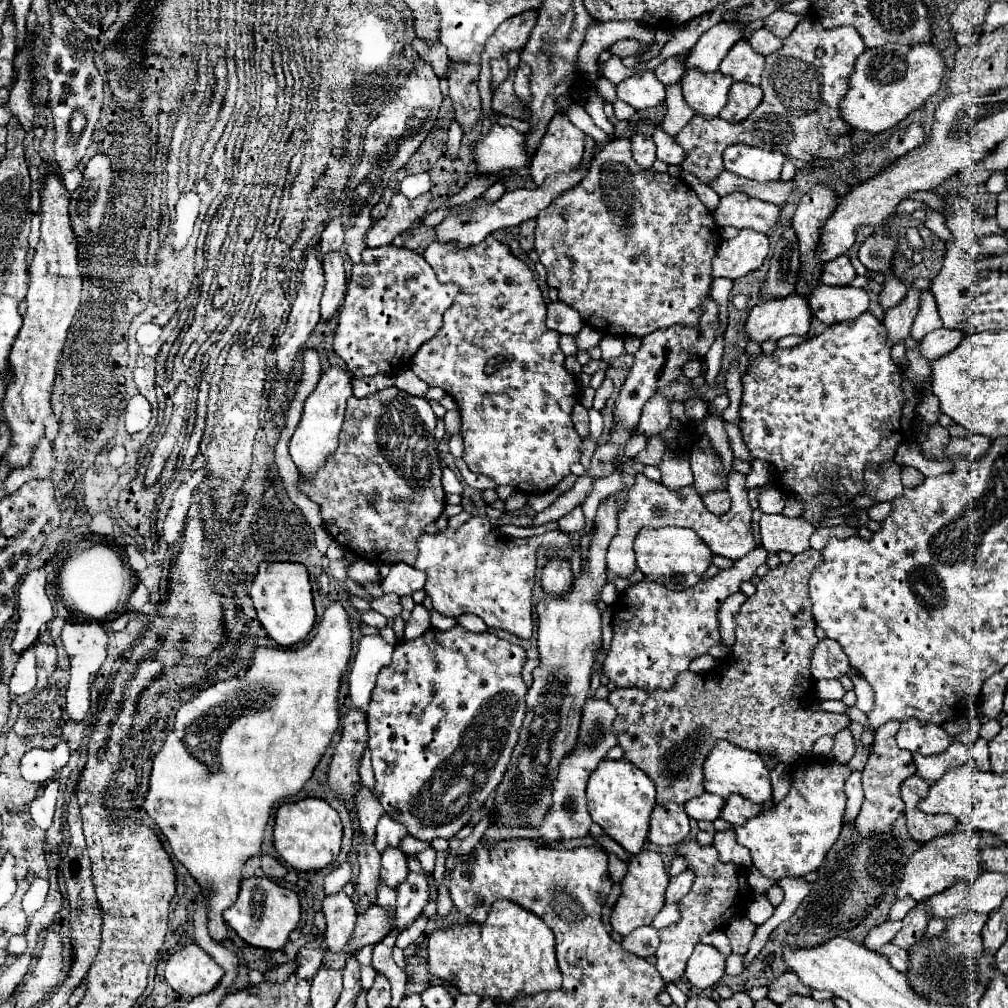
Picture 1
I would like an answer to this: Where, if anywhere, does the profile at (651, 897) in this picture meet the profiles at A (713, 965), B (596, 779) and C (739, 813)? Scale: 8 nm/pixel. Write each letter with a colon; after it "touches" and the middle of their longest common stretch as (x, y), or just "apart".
A: apart
B: touches (638, 853)
C: apart

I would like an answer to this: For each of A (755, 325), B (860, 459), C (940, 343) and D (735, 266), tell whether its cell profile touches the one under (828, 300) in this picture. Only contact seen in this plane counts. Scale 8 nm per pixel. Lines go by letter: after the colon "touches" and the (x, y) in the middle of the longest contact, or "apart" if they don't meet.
A: touches (810, 308)
B: touches (848, 320)
C: apart
D: apart

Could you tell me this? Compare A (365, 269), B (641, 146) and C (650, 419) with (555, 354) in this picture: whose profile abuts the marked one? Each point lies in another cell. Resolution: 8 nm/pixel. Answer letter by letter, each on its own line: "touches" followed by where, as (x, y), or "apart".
A: touches (444, 313)
B: apart
C: apart

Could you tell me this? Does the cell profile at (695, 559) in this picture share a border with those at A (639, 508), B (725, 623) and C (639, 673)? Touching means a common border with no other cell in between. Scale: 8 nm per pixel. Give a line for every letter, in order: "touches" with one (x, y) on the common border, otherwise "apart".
A: touches (678, 527)
B: apart
C: touches (668, 587)

